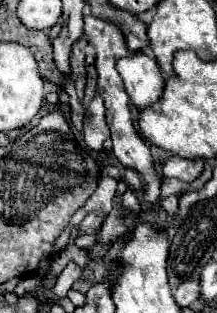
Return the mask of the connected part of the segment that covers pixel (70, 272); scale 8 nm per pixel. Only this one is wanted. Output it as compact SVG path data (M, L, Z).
M68 263L68 267L58 275L58 281L56 281L52 293L54 293L56 297L66 297L68 289L70 289L72 283L80 277L80 273L82 273L82 269L80 269L76 263Z

